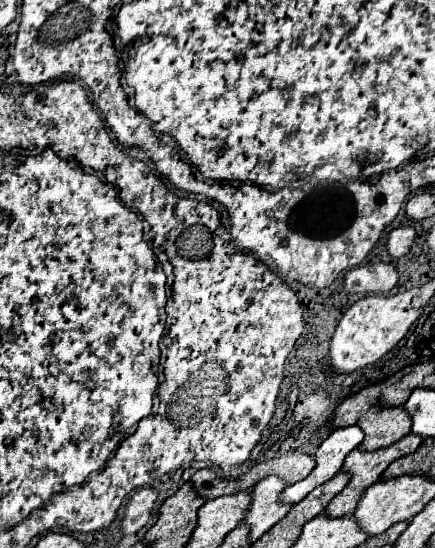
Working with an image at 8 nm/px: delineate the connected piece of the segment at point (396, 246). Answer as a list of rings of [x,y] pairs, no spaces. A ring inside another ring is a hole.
[[[400,226],[396,230],[390,232],[390,238],[388,238],[388,252],[394,256],[394,258],[400,258],[404,256],[412,244],[414,244],[414,238],[416,238],[416,230],[412,226]]]

